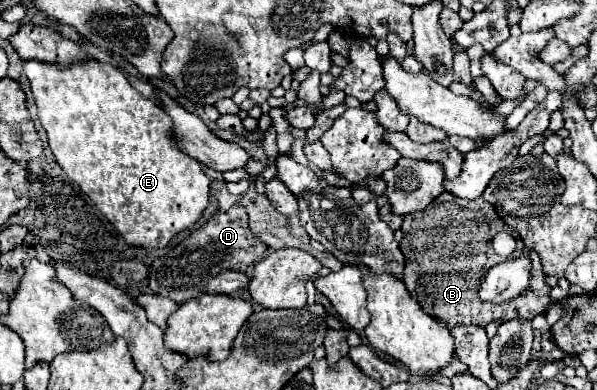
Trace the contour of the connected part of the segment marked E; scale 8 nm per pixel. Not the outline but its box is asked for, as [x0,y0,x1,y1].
[23,60,211,248]

